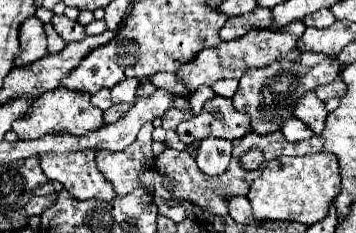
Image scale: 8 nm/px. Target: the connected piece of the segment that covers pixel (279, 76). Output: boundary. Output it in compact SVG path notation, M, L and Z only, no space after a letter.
M304 52L300 62L280 60L266 68L250 68L240 78L240 88L234 94L234 108L246 112L252 120L252 130L258 134L270 134L282 128L284 120L292 116L298 100L308 90L316 90L322 84L332 82L340 74L340 64L334 56L326 54L310 54Z

